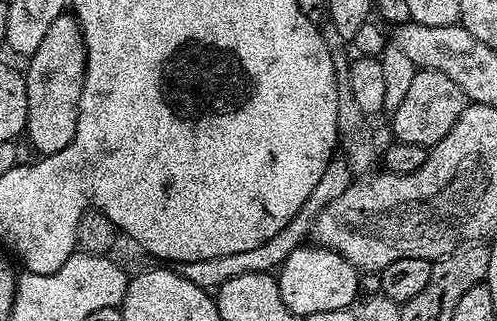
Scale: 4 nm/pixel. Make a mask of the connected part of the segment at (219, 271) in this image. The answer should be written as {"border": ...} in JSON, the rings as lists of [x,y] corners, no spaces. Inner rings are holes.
{"border":[[[333,158],[326,166],[326,170],[322,170],[322,178],[318,178],[318,186],[314,186],[314,190],[310,190],[310,198],[306,198],[306,202],[302,202],[302,210],[298,210],[298,214],[294,214],[290,223],[282,230],[278,230],[278,234],[274,234],[274,238],[270,238],[270,242],[262,242],[262,246],[254,246],[254,250],[242,250],[242,254],[222,254],[218,258],[202,258],[198,262],[180,264],[178,268],[180,275],[186,278],[186,282],[194,282],[194,286],[205,290],[215,290],[221,288],[226,282],[230,282],[230,278],[238,278],[238,274],[275,273],[286,257],[295,248],[299,248],[305,243],[306,237],[312,231],[312,223],[318,218],[318,214],[322,214],[322,210],[326,210],[326,206],[330,206],[330,202],[334,202],[334,198],[338,198],[343,191],[348,189],[352,185],[353,179],[354,174],[349,171],[348,163],[343,158]]]}

